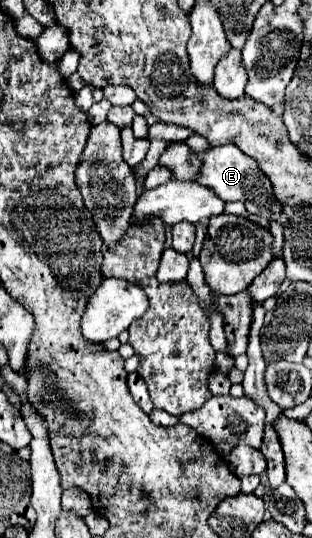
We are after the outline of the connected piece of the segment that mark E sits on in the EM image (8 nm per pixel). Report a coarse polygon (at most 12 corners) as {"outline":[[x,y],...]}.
{"outline":[[234,144],[196,152],[198,182],[248,212],[280,216],[270,180]]}

